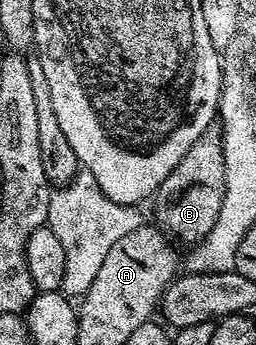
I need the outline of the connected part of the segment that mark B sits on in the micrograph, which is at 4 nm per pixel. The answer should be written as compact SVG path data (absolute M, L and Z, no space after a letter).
M211 127L191 143L191 151L179 159L179 164L157 189L156 224L164 229L174 242L182 241L185 247L192 247L202 241L215 225L219 217L219 207L223 207L225 194L225 160L223 159L223 143L221 130Z

